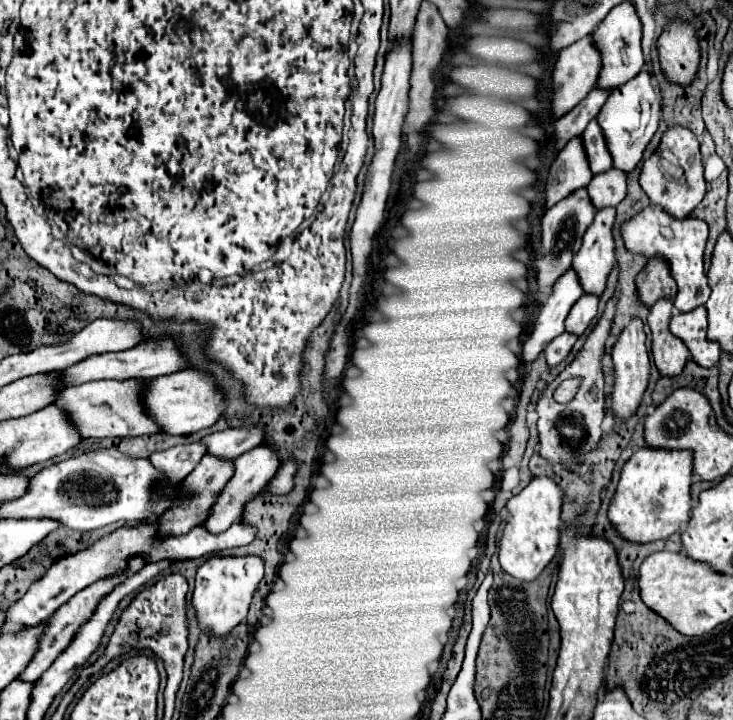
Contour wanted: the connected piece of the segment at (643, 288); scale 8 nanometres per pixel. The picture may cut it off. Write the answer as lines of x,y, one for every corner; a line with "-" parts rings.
652,257
636,277
636,287
640,299
648,307
652,307
662,297
672,299
676,295
676,281
668,271
668,261
662,257

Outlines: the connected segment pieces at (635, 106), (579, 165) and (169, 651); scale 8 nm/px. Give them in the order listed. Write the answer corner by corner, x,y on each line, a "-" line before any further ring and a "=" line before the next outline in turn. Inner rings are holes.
640,71
640,75
636,75
636,79
630,79
628,83
616,87
616,91
610,93
608,101
604,103
604,107
598,113
598,123
604,131
608,149
612,153
614,159
614,167
630,173
640,161
642,161
642,153
648,145
648,141
652,139
652,135
658,129
658,119
660,119
660,101
654,93
654,85
652,85
652,77
646,71
-
646,99
650,103
650,123
646,127
646,131
642,135
638,135
638,125
640,125
640,101
=
580,135
572,137
556,161
550,167
548,183
546,183
546,207
552,207
572,191
586,187
592,179
592,171
588,171
588,157
584,155
584,143
580,143
=
168,575
162,577
156,585
144,589
138,597
132,599
130,607
122,613
110,641
106,647
106,653
90,667
86,667
80,673
80,679
74,683
70,693
76,693
94,673
98,673
100,669
104,669
112,659
130,653
132,649
150,649
154,651
154,657
164,661
166,673
168,673
168,683
166,683
166,699
174,701
180,679
182,679
182,663
184,663
184,653
188,649
188,629
186,629
186,593
188,593
188,583
182,575

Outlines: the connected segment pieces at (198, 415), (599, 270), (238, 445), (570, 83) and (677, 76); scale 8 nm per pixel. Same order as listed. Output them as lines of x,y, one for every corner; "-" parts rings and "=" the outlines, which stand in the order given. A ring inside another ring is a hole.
178,371
172,375
152,377
138,385
138,397
144,413
164,431
172,435
190,435
194,431
212,427
224,411
222,395
214,389
210,377
196,371
=
614,207
598,211
594,223
584,233
580,251
574,255
572,267
576,269
578,279
586,293
602,295
602,291
606,289
606,277
616,261
614,221
616,221
=
250,425
246,429
226,429
226,431
210,433
202,441
208,455
216,455
218,459
224,461
234,461
242,453
260,445
262,439
264,433
260,431
260,427
=
592,33
586,35
586,39
576,41
572,47
564,47
564,51
558,53
558,61
552,71
552,111
556,117
568,113
576,103
584,99
584,95
596,85
596,79
600,75
600,55
596,55
596,47
592,47
=
682,19
670,21
658,39
658,55
666,77
674,83
688,85
700,61
696,29

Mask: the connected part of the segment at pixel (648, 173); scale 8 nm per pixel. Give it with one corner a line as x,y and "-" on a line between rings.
670,127
662,137
656,155
644,161
640,185
650,197
652,205
662,207
674,219
686,219
706,195
706,181
696,135
684,127

